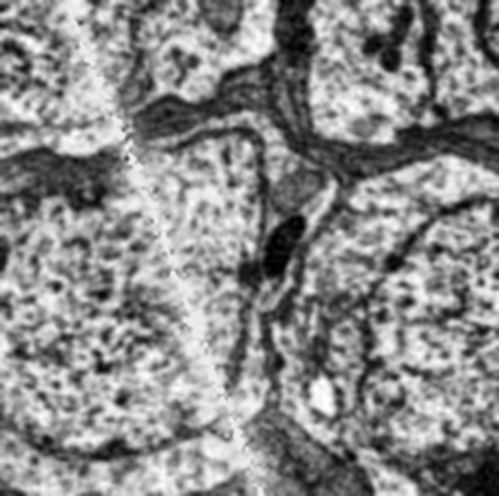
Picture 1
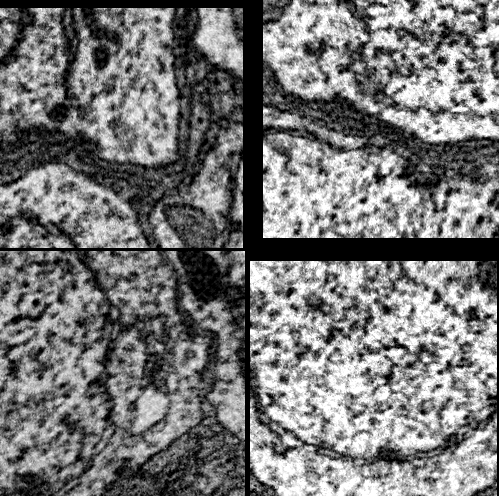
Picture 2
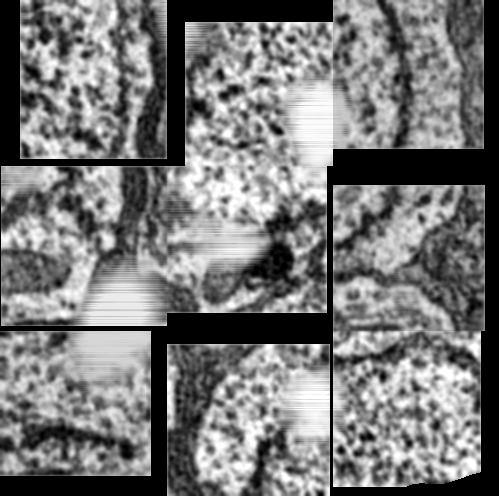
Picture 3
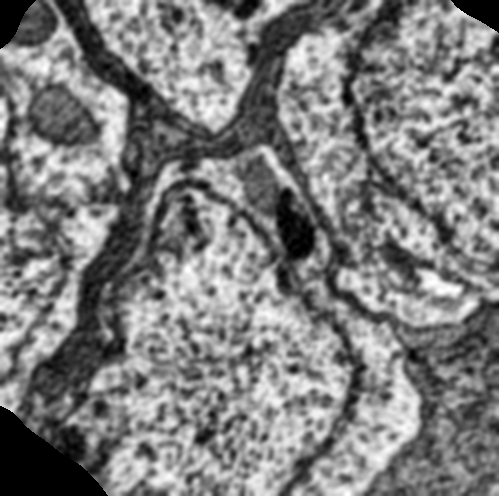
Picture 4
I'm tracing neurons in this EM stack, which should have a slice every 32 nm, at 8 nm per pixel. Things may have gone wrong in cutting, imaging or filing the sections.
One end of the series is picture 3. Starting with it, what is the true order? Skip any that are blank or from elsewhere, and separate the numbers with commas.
3, 4, 2, 1

